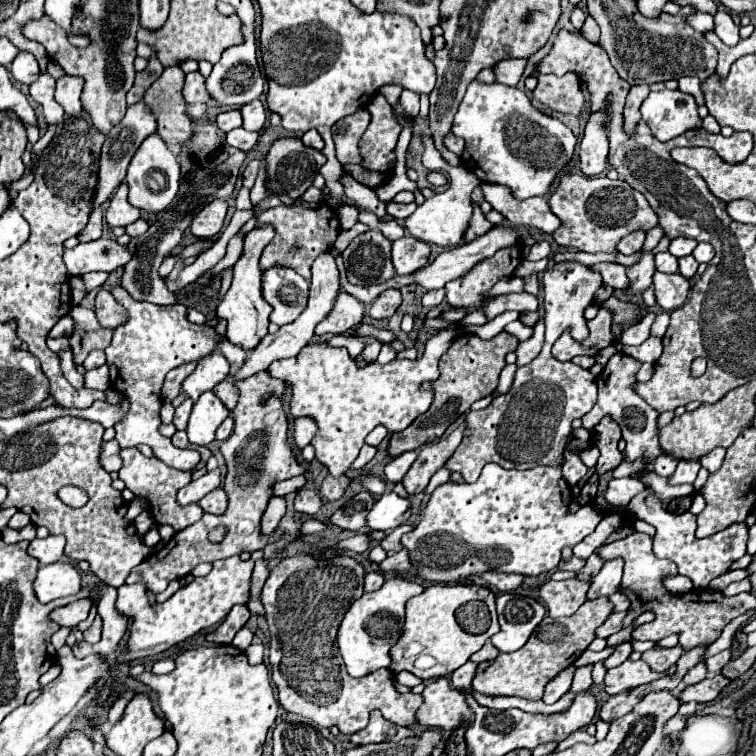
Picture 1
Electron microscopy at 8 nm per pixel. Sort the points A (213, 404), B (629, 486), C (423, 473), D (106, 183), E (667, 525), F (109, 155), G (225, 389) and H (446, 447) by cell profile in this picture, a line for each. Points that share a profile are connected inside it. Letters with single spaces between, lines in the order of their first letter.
A
B
C H
D F
E
G

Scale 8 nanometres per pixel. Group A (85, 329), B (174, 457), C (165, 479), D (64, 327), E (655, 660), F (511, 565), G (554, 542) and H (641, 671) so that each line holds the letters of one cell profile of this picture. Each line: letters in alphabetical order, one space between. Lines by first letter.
A
B
C
D
E
F G
H

